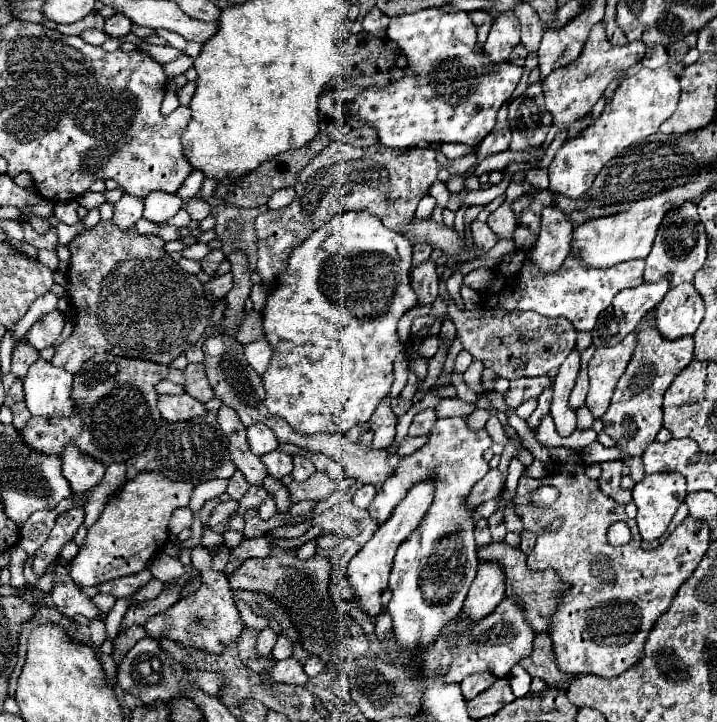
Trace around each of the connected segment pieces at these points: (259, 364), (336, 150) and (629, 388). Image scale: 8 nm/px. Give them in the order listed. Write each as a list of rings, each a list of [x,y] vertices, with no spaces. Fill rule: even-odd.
[[[256,341],[256,343],[250,343],[250,345],[244,347],[244,357],[246,357],[246,363],[262,377],[264,371],[266,371],[266,367],[270,365],[272,349],[264,341]]]
[[[330,143],[298,175],[298,183],[294,187],[296,189],[296,199],[284,209],[266,211],[266,213],[256,217],[254,227],[256,227],[256,235],[260,239],[260,243],[258,243],[258,273],[260,273],[262,281],[270,283],[272,279],[280,277],[280,273],[284,273],[284,269],[288,267],[288,257],[292,255],[292,249],[296,249],[306,237],[310,237],[316,229],[320,229],[324,223],[328,223],[334,215],[340,215],[344,211],[368,211],[368,213],[374,213],[376,217],[380,217],[380,221],[388,229],[400,233],[400,229],[404,229],[404,225],[408,225],[408,221],[412,221],[418,201],[428,193],[430,185],[436,181],[440,167],[444,167],[444,165],[438,163],[436,151],[432,147],[428,147],[428,149],[416,147],[416,149],[378,151],[376,153],[376,165],[370,167],[366,157],[344,161],[342,159],[342,143]]]
[[[646,321],[638,329],[638,345],[636,351],[620,377],[610,409],[602,417],[604,433],[616,441],[616,449],[620,449],[620,461],[630,467],[632,481],[644,479],[644,465],[640,461],[644,449],[656,439],[658,431],[662,429],[662,397],[674,377],[692,361],[694,339],[684,337],[678,341],[666,341],[654,327],[646,327]]]

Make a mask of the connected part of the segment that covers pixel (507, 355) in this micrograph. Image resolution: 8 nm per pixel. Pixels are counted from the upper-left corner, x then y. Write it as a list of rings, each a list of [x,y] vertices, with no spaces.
[[[440,281],[439,295],[446,301],[446,313],[454,322],[457,334],[462,339],[462,349],[466,349],[474,359],[480,359],[488,369],[496,371],[504,379],[512,381],[520,377],[546,375],[550,369],[560,367],[576,345],[576,329],[564,317],[550,319],[540,317],[532,311],[462,311],[450,297],[444,281]]]

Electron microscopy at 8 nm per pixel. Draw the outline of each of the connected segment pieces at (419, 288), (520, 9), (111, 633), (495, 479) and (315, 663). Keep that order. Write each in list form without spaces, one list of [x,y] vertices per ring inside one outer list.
[[[432,261],[422,263],[414,273],[412,273],[412,289],[416,291],[418,305],[430,305],[438,297],[438,275],[436,275],[436,265]]]
[[[520,1],[516,7],[514,7],[514,13],[518,15],[520,23],[522,23],[522,45],[530,51],[530,53],[536,53],[538,47],[540,47],[540,37],[544,35],[544,29],[540,25],[540,19],[538,15],[534,13],[532,5],[530,3],[524,3]]]
[[[132,597],[118,599],[116,605],[112,607],[112,611],[106,615],[106,639],[108,639],[108,641],[114,641],[114,639],[118,637],[118,633],[122,631],[122,629],[120,629],[120,621],[124,619],[124,613],[128,611],[130,601],[132,601]]]
[[[492,469],[490,473],[484,475],[484,479],[480,479],[474,485],[472,493],[468,495],[468,505],[472,509],[476,509],[480,503],[484,503],[484,501],[500,495],[502,489],[504,489],[504,475],[498,469]]]
[[[310,657],[310,659],[306,661],[306,665],[304,665],[304,671],[306,671],[306,675],[310,678],[315,677],[324,671],[324,663],[320,661],[320,657]]]

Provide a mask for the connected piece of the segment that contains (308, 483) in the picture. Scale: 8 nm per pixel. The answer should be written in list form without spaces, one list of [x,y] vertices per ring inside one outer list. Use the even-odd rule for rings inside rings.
[[[316,471],[314,475],[310,475],[306,481],[292,481],[290,483],[290,495],[292,495],[292,503],[304,501],[304,499],[314,499],[314,501],[322,501],[328,499],[334,491],[324,491],[324,473]]]

